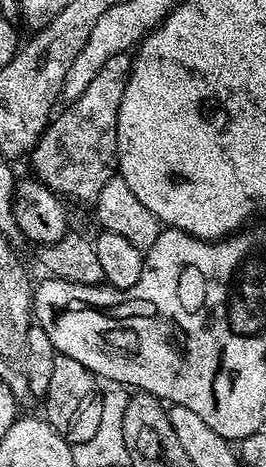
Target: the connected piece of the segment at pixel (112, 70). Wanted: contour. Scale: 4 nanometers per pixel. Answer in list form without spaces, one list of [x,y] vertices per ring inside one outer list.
[[[128,52],[111,55],[111,59],[107,59],[103,68],[91,78],[83,95],[68,102],[64,106],[66,109],[62,108],[50,120],[45,134],[38,139],[37,146],[31,151],[31,173],[51,192],[65,199],[74,197],[77,201],[93,203],[96,202],[99,191],[103,191],[107,179],[111,179],[118,172],[119,103],[123,103],[123,91],[127,87],[127,79],[132,69],[133,57]]]

